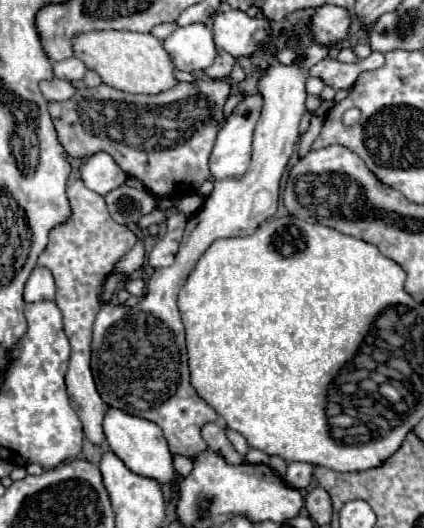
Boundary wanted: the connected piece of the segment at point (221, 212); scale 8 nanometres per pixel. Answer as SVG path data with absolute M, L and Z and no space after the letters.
M296 63L272 65L262 77L262 81L258 83L258 91L264 97L264 107L254 131L252 161L246 175L240 179L214 181L212 193L204 199L202 209L186 223L186 231L174 263L170 267L154 269L148 281L148 291L136 305L140 317L134 321L136 325L126 325L126 315L122 315L120 305L102 305L96 317L90 369L102 401L108 407L160 425L174 455L192 459L206 451L208 445L204 443L200 429L202 425L216 421L218 417L216 411L206 405L206 401L200 399L190 385L184 325L176 307L178 291L186 283L200 255L216 239L252 235L252 231L256 231L262 221L276 213L280 179L300 137L298 125L304 115L306 79L308 73L302 71Z

